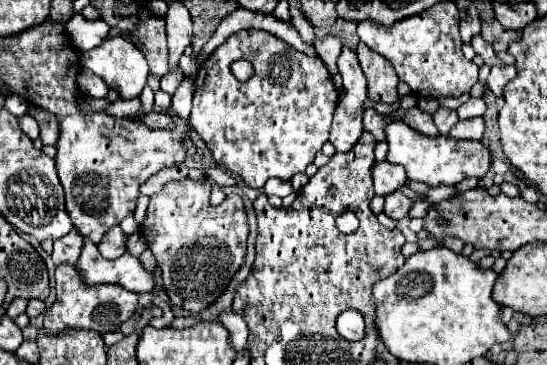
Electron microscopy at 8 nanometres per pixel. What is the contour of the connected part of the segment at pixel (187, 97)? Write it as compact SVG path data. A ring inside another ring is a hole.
M184 78L184 80L180 82L180 86L178 86L178 90L172 94L172 110L174 110L178 116L182 116L182 118L186 118L186 120L188 120L191 109L192 82Z

